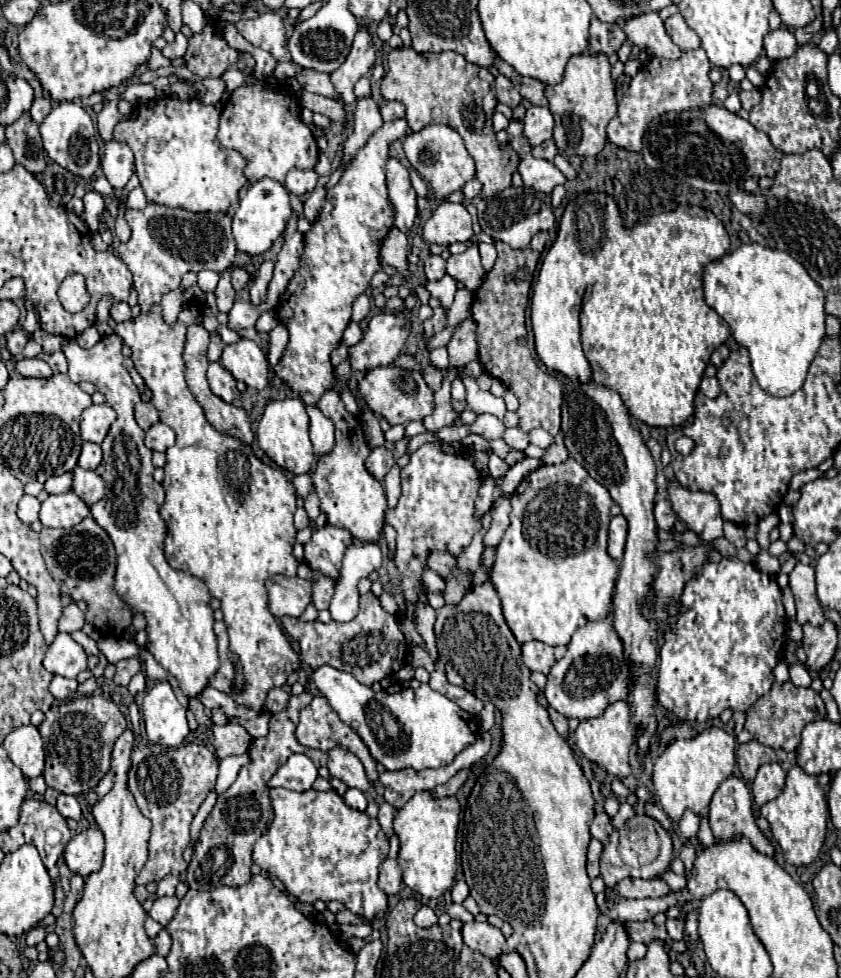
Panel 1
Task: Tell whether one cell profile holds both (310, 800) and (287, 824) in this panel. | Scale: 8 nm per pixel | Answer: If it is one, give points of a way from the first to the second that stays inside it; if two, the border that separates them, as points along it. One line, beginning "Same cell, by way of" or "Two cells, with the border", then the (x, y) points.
Same cell, by way of (293, 807)

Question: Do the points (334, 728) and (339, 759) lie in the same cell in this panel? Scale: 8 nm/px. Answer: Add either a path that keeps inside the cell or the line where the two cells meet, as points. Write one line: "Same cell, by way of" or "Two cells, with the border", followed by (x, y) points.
Two cells, with the border (327, 753), (335, 747), (353, 752), (360, 758), (368, 780), (373, 783)

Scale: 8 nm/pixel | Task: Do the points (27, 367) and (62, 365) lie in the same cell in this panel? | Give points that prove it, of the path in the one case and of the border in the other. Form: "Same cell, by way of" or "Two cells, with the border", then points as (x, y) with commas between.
Two cells, with the border (46, 357), (48, 364), (50, 365), (50, 368), (53, 370), (53, 373)

